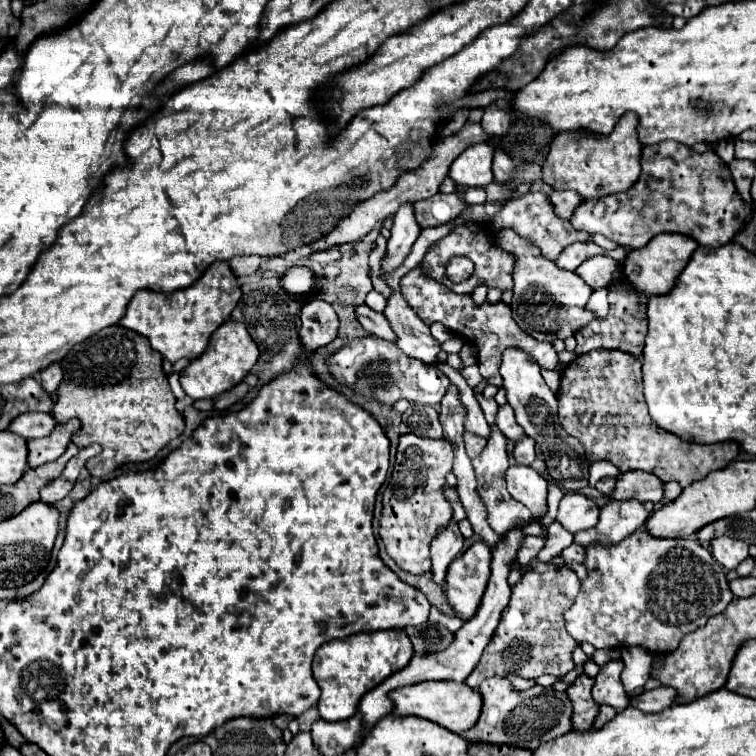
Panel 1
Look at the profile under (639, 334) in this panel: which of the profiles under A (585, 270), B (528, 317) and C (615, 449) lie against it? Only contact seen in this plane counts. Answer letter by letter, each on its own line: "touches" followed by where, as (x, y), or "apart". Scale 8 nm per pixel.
A: touches (613, 272)
B: touches (584, 326)
C: touches (611, 349)

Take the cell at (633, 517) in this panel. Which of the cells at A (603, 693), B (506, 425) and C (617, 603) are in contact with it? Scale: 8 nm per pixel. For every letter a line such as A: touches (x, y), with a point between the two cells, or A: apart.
A: apart
B: apart
C: touches (612, 542)

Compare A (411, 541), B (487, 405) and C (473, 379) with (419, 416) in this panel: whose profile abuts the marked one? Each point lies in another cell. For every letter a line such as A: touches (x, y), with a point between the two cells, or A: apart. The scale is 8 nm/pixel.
A: touches (425, 437)
B: apart
C: apart

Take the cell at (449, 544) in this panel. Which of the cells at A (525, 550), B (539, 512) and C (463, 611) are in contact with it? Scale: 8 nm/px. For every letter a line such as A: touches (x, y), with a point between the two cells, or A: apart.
A: apart
B: apart
C: touches (447, 570)

